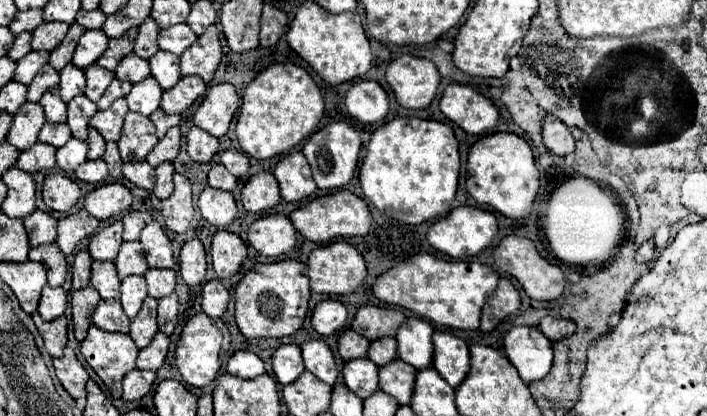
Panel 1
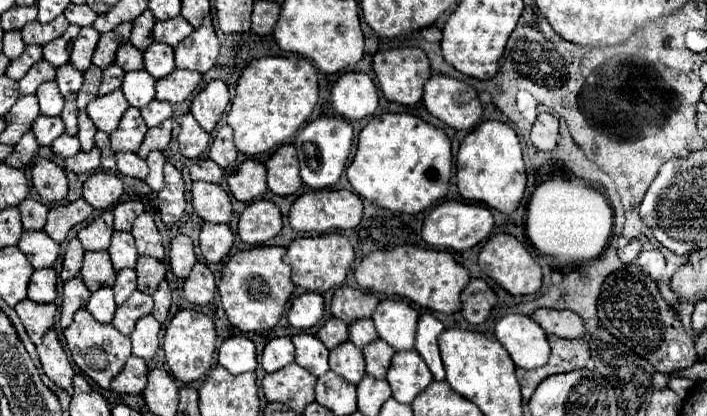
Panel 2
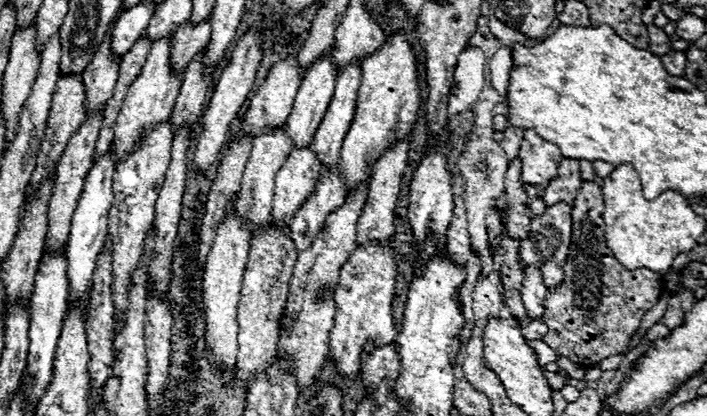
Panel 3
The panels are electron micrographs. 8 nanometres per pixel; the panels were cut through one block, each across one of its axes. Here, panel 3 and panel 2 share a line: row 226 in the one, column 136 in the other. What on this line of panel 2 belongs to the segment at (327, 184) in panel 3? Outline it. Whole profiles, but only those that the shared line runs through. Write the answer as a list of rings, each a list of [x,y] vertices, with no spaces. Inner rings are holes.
[[[134,292],[122,306],[116,308],[116,314],[114,314],[114,320],[112,324],[124,334],[124,336],[130,336],[132,330],[134,330],[134,324],[142,318],[142,316],[148,316],[152,312],[152,296],[144,294],[144,292]]]

